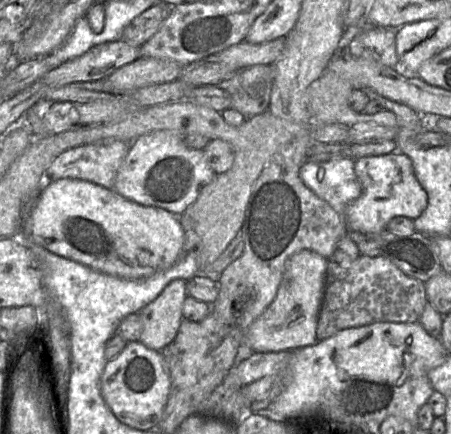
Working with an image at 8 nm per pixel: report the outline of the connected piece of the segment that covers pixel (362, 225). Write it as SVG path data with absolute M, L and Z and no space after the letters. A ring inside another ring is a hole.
M400 152L384 156L361 157L354 160L354 171L362 186L361 195L345 209L344 219L348 231L374 234L386 230L387 223L395 217L407 217L412 220L419 217L426 209L428 195L415 176L411 159Z

